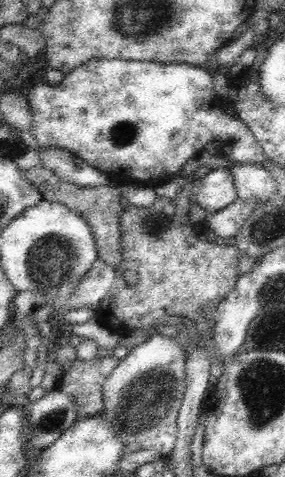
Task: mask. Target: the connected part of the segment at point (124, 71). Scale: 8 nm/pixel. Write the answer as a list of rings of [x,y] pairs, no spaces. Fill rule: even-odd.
[[[93,59],[88,60],[88,63],[76,66],[68,74],[66,74],[62,81],[57,85],[50,85],[38,83],[34,85],[28,94],[30,110],[32,112],[33,124],[31,134],[33,140],[37,140],[37,144],[42,148],[48,146],[57,146],[58,148],[65,148],[76,154],[90,166],[94,166],[98,170],[107,173],[113,183],[126,182],[128,180],[138,181],[144,183],[146,186],[156,187],[162,183],[163,180],[169,181],[172,178],[179,178],[182,166],[190,160],[190,158],[198,155],[204,150],[204,146],[213,140],[220,144],[220,154],[231,160],[232,163],[240,164],[259,164],[263,166],[266,162],[266,155],[262,150],[260,144],[257,143],[255,136],[248,129],[248,126],[238,119],[237,116],[232,116],[224,110],[224,104],[212,103],[216,100],[216,93],[212,86],[213,76],[210,73],[208,66],[196,66],[188,64],[161,64],[155,61],[142,60],[124,60],[124,59]]]

